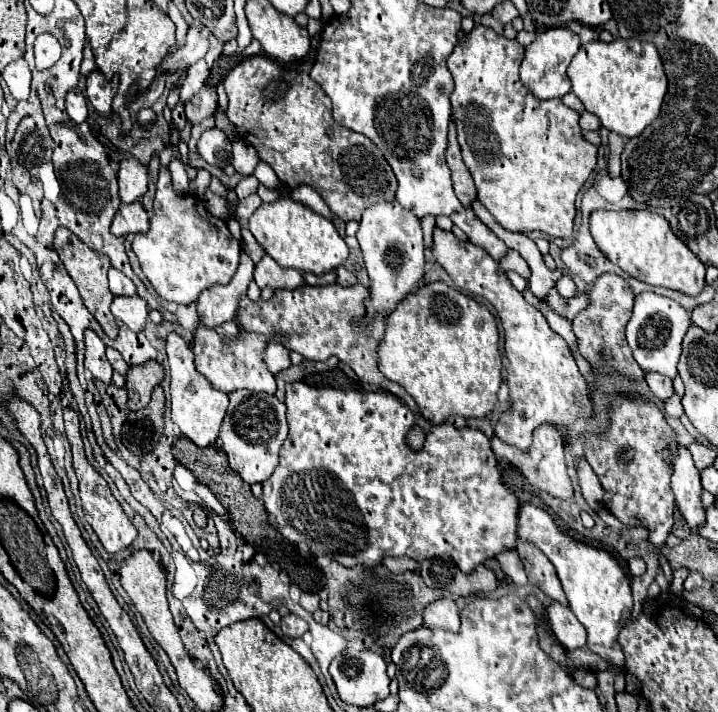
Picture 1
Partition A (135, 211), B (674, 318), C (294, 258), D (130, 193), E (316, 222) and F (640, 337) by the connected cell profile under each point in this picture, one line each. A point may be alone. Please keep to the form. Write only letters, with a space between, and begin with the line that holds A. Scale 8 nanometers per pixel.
A
B F
C E
D

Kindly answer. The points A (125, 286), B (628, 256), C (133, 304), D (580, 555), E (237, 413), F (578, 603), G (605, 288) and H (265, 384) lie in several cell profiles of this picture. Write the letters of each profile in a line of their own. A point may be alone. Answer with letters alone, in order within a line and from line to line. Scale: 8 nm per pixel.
A
B
C
D F
E
G
H

